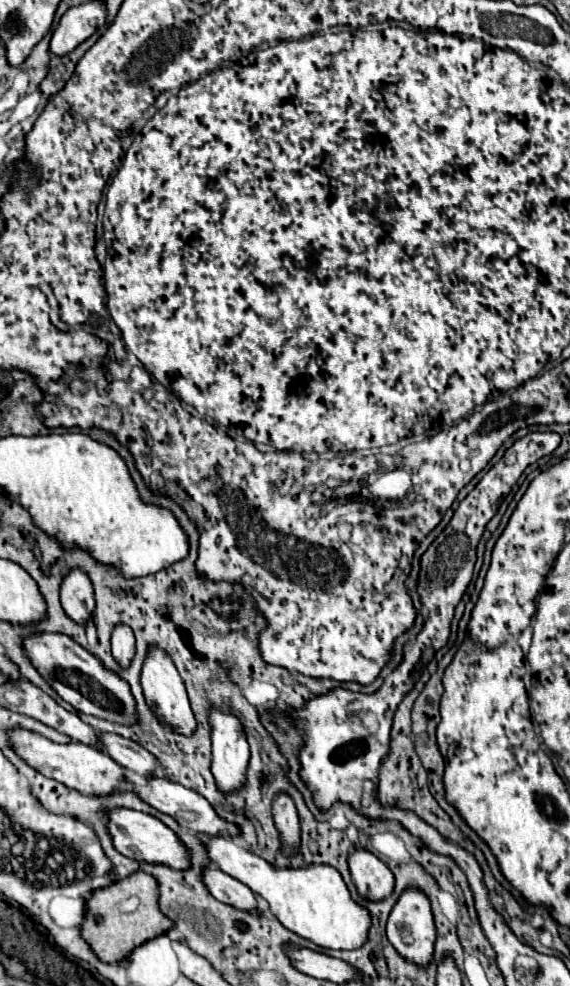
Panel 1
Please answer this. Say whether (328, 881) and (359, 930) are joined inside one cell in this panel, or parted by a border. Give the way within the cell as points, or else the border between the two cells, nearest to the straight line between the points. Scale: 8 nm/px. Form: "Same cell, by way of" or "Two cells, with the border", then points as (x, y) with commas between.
Same cell, by way of (343, 907)

